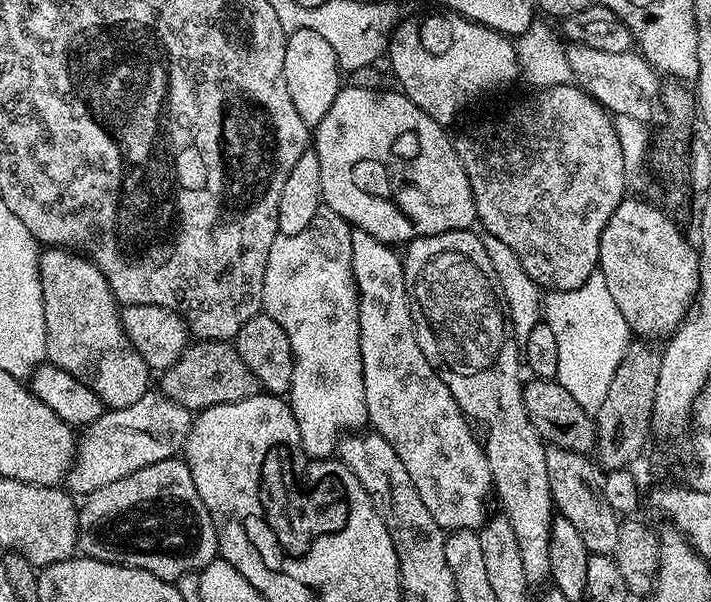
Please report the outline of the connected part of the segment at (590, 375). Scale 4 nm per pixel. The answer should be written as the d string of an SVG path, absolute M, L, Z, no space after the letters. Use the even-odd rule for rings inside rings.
M599 271L592 272L582 286L574 290L552 290L542 300L542 320L550 326L554 338L558 341L558 370L555 381L563 386L568 393L590 413L602 406L606 399L606 389L614 379L614 370L618 370L618 362L622 362L622 354L626 354L630 343L630 333L626 318L622 318L622 310L614 302L614 294L606 286L606 278L602 278Z

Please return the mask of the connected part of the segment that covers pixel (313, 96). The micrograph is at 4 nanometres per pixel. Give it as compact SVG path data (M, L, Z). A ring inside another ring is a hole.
M300 28L289 33L285 40L285 75L286 86L290 98L294 101L294 108L302 116L302 120L310 126L320 123L330 108L330 103L337 96L342 87L342 72L339 68L337 55L324 36L310 29Z

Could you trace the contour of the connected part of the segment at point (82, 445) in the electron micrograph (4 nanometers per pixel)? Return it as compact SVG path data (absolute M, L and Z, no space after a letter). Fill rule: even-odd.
M149 390L131 406L107 409L81 431L76 459L66 477L67 489L73 495L85 496L143 466L173 459L184 447L191 421L192 414L187 408L156 390Z

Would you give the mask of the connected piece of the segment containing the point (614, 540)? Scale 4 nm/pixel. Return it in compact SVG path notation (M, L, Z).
M548 446L545 447L544 453L546 454L546 474L550 478L555 511L565 516L570 522L574 522L582 542L586 542L589 553L613 555L615 547L618 546L622 520L606 502L606 494L602 494L601 469L582 452L571 452L565 448Z

